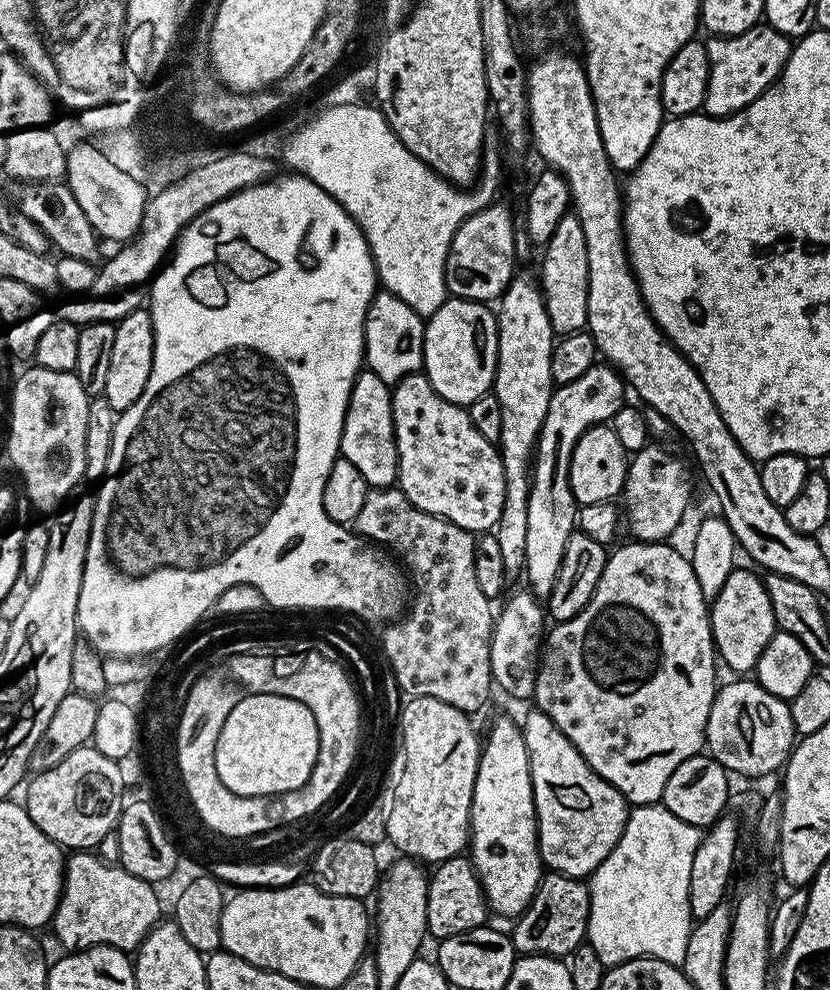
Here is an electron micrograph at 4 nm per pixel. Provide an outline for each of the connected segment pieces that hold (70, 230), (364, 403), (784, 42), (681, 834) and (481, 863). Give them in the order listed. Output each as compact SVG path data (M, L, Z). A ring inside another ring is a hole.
M38 180L24 182L19 185L20 193L14 196L18 210L24 214L47 234L49 241L61 249L63 255L82 258L93 262L99 261L101 241L92 229L90 218L78 206L78 198L74 198L71 188L60 180Z
M371 370L361 371L352 387L348 413L344 415L340 456L358 466L358 471L362 473L362 478L366 478L369 489L390 488L397 483L400 471L392 417L392 388Z
M761 22L737 36L709 39L707 46L710 74L703 111L710 116L722 117L740 112L753 104L776 81L794 44L767 22Z
M663 803L642 804L633 807L629 811L628 821L622 830L622 838L618 838L614 850L610 850L608 857L597 866L595 872L590 877L592 897L590 898L590 914L588 915L588 934L586 940L587 943L591 944L593 950L596 951L598 958L602 958L602 962L606 966L621 964L639 956L653 956L662 962L670 962L677 966L682 964L686 955L687 940L691 936L694 925L692 911L690 910L690 865L694 862L694 850L698 850L701 835L701 829L690 826L690 822L682 822L682 818L674 818L674 814L670 814L670 810L666 810Z
M500 716L480 750L472 799L470 859L476 867L488 907L500 916L515 918L530 906L546 869L540 859L540 835L536 829L534 786L530 758L521 725Z

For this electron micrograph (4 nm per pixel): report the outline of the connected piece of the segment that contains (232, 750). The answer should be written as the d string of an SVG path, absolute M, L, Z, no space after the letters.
M261 692L241 695L222 726L222 734L218 734L218 775L238 796L272 796L298 790L314 770L319 741L318 722L302 702Z

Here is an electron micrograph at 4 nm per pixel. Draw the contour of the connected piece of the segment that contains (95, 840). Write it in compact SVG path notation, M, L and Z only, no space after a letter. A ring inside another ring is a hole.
M94 746L74 750L58 766L35 773L27 781L27 788L28 797L23 797L22 803L34 826L64 850L99 849L102 838L116 831L126 803L119 763L106 758Z

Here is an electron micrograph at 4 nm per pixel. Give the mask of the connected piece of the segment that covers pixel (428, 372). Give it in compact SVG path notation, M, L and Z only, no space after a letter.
M449 298L438 311L427 317L422 372L442 398L467 406L489 395L496 378L497 354L496 318L487 303Z

